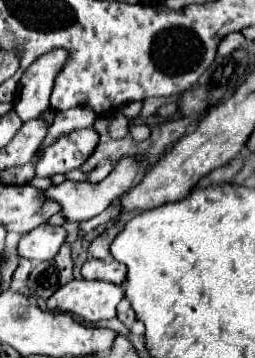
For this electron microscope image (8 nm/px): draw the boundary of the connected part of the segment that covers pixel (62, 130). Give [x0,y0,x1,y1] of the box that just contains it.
[39,108,97,150]

